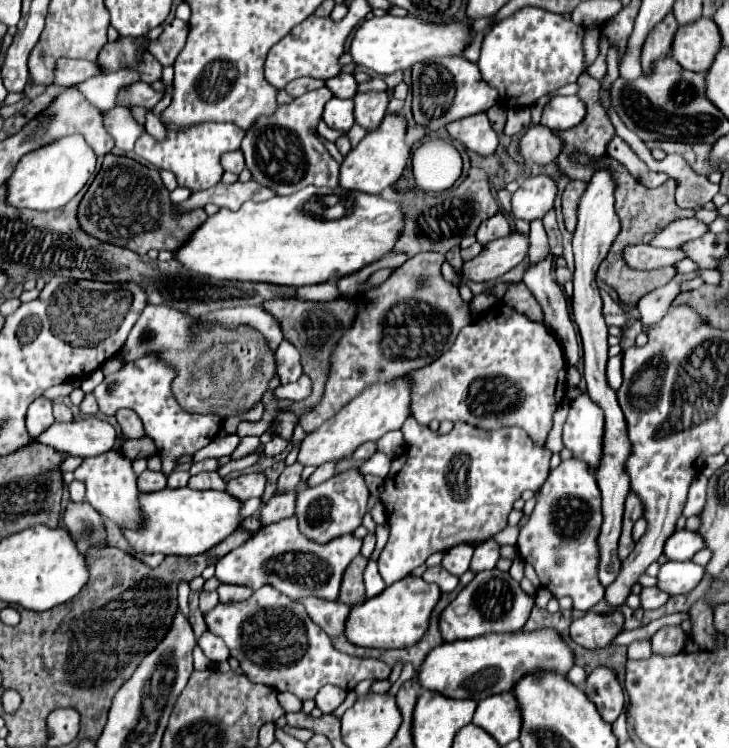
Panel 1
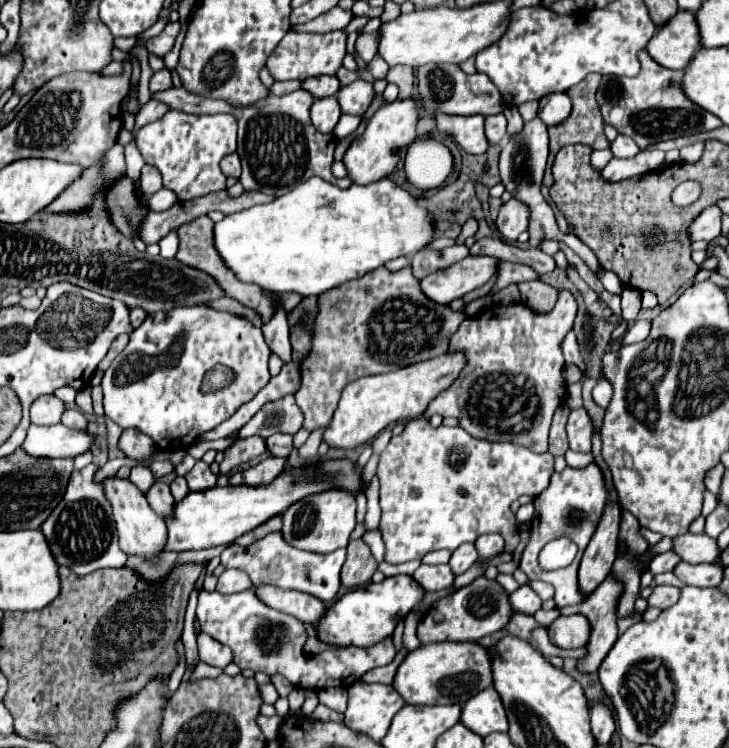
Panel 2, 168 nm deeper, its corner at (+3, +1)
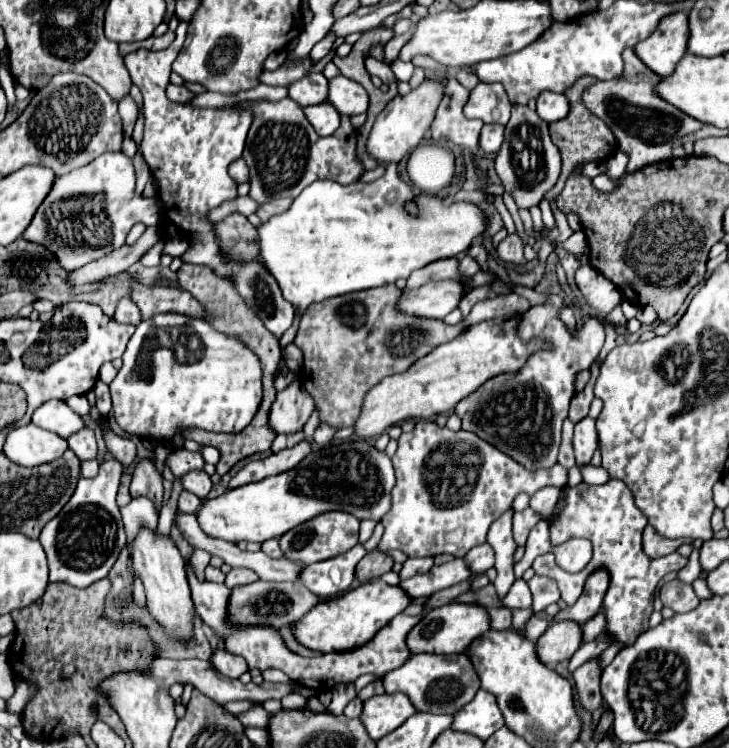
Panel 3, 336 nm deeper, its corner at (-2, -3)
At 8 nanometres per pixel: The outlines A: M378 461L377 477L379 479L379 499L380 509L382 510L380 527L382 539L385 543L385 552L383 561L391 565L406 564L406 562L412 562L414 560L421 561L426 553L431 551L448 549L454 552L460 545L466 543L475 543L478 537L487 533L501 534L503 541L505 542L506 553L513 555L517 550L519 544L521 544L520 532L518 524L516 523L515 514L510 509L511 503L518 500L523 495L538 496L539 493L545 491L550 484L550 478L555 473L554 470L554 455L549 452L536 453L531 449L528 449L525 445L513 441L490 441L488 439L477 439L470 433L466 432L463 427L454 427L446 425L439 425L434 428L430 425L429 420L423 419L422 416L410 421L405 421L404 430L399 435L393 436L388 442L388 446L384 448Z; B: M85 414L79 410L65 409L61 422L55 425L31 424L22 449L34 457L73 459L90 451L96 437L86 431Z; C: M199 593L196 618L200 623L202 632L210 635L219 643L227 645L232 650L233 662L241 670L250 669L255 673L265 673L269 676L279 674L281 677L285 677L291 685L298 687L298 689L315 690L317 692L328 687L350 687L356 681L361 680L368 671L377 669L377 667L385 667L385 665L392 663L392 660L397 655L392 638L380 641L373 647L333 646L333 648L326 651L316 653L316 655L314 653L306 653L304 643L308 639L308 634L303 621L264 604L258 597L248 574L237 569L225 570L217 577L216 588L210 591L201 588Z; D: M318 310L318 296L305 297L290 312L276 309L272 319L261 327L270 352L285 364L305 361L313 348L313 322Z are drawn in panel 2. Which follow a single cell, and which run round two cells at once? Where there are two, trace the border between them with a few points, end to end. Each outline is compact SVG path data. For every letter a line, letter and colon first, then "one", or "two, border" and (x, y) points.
A: one
B: two, border (61, 421), (68, 427), (85, 430)
C: two, border (253, 587), (234, 593), (223, 593), (214, 589)
D: two, border (287, 312), (286, 320), (293, 361)

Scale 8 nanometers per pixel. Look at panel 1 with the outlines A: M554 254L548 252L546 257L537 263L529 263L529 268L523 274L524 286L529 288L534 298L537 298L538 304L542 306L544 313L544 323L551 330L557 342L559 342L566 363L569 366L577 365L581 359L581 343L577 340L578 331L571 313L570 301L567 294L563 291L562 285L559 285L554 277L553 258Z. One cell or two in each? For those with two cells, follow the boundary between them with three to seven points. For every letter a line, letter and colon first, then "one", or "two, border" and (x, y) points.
A: one

